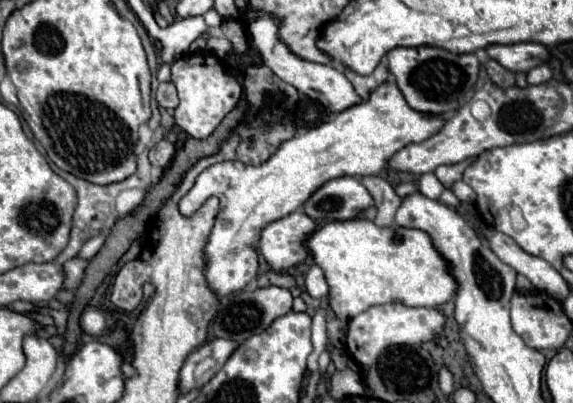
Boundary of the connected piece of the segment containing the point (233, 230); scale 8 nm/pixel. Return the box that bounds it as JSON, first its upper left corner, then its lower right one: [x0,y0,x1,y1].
[180,82,446,298]

